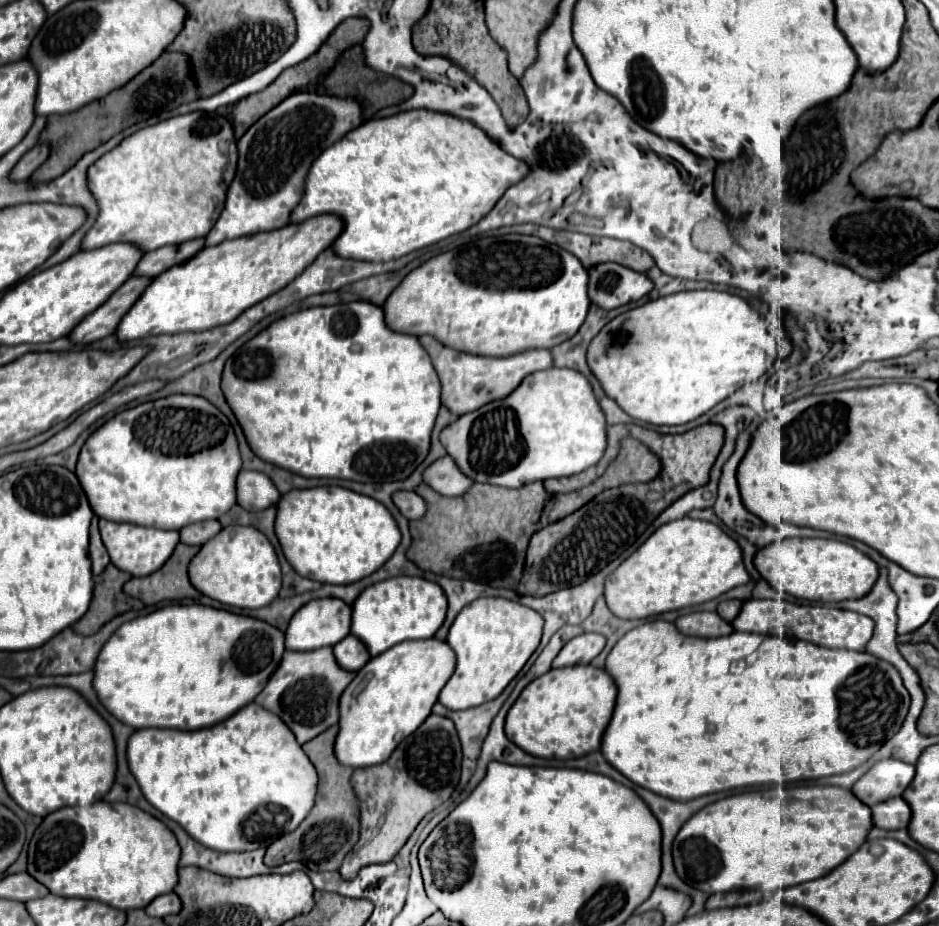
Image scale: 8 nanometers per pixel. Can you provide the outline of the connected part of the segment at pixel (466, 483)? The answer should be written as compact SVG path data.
M444 456L424 470L424 482L442 496L464 496L474 480L468 478L452 458Z

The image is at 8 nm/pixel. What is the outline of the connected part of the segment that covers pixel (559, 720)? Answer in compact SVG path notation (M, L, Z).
M592 664L552 668L532 680L506 716L506 734L524 752L538 758L580 758L600 748L602 734L616 704L616 684L612 676Z

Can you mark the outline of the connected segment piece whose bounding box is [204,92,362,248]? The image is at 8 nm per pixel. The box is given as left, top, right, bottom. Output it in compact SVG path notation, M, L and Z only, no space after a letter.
M296 92L252 124L238 140L238 170L228 188L224 210L204 238L204 248L218 246L224 240L284 228L288 210L300 198L300 182L304 182L310 162L344 134L360 126L360 116L360 106L352 98L342 100Z

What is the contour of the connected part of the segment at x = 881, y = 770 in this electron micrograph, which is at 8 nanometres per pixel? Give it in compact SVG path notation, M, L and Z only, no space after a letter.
M880 760L876 762L854 786L852 792L866 806L886 802L890 798L902 796L910 780L914 778L914 766L900 760Z

